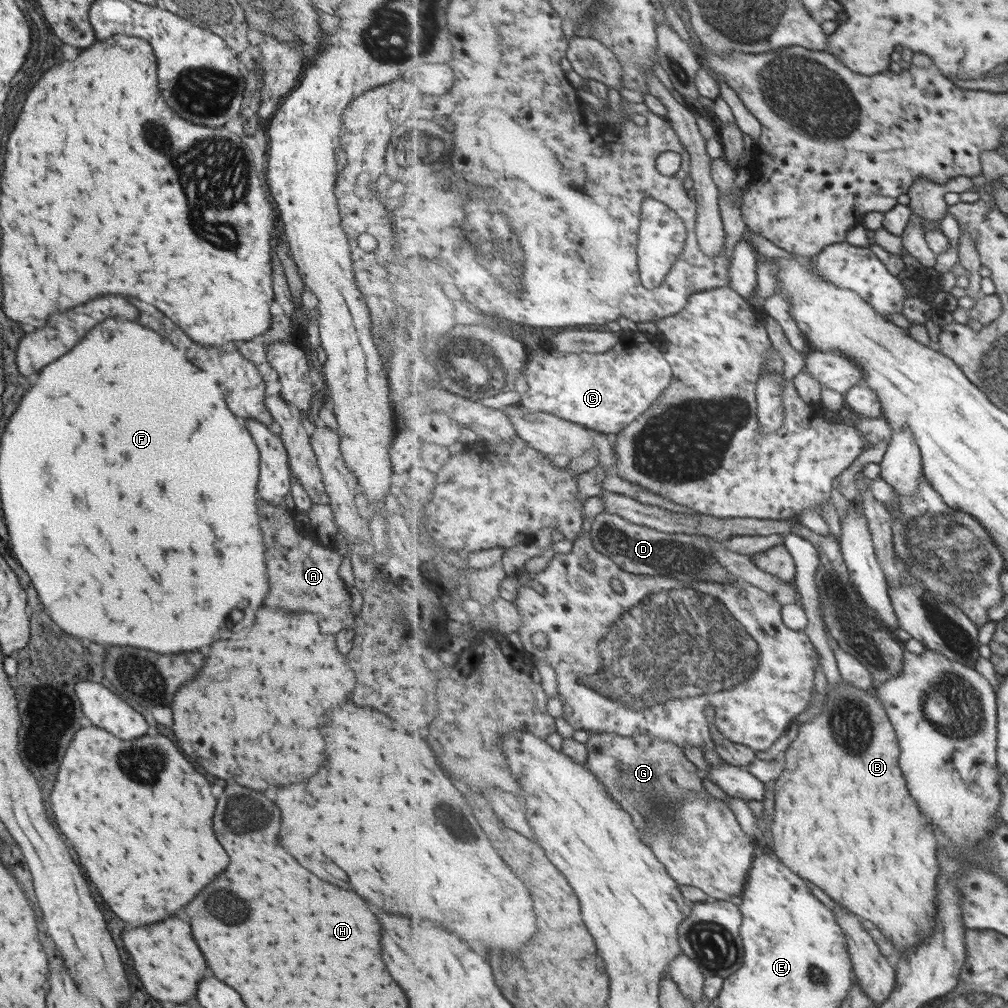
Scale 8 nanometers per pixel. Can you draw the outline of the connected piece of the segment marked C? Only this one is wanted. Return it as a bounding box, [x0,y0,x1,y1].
[519,342,674,438]

